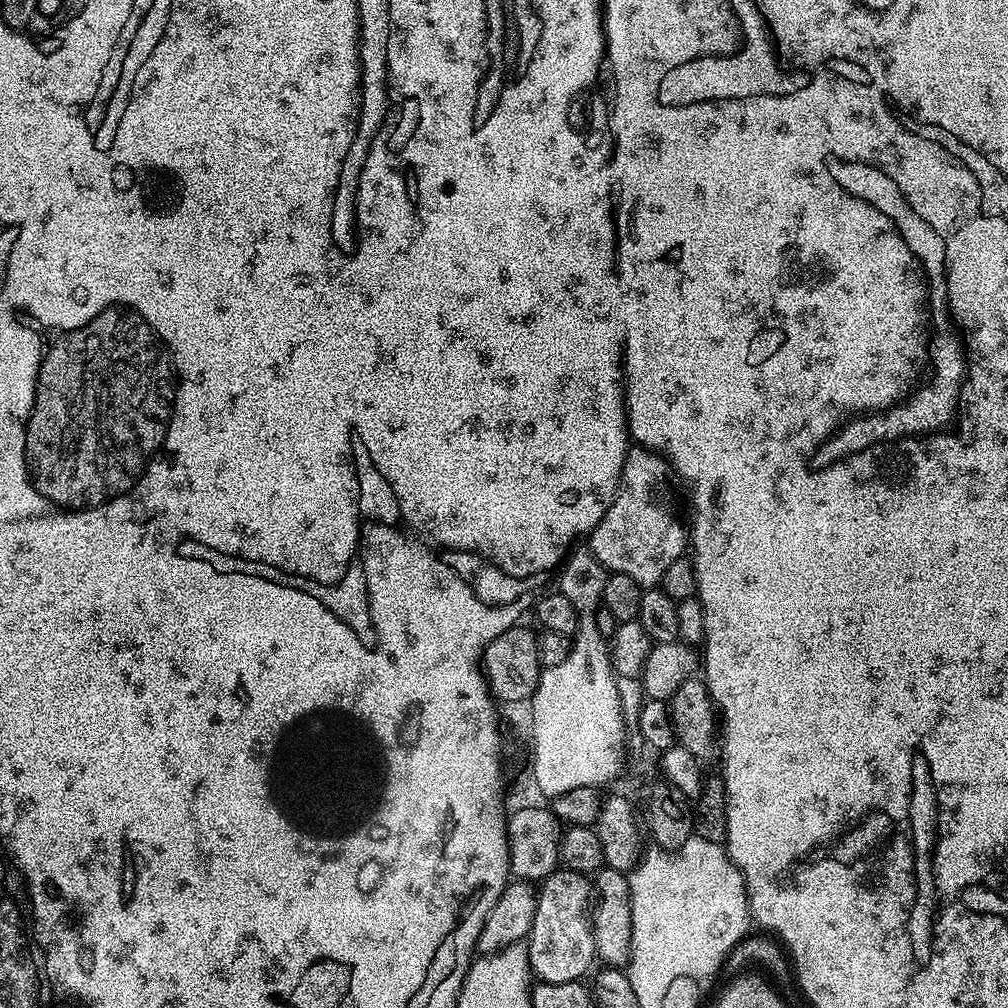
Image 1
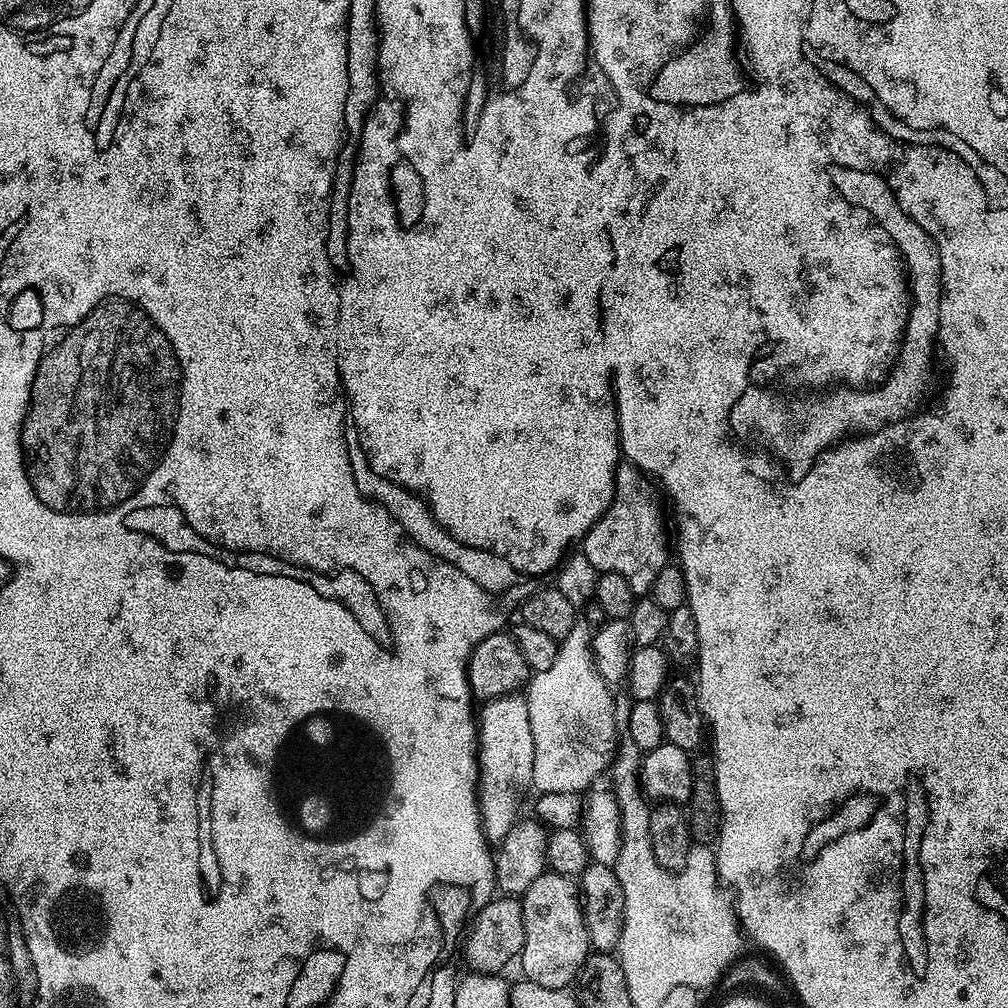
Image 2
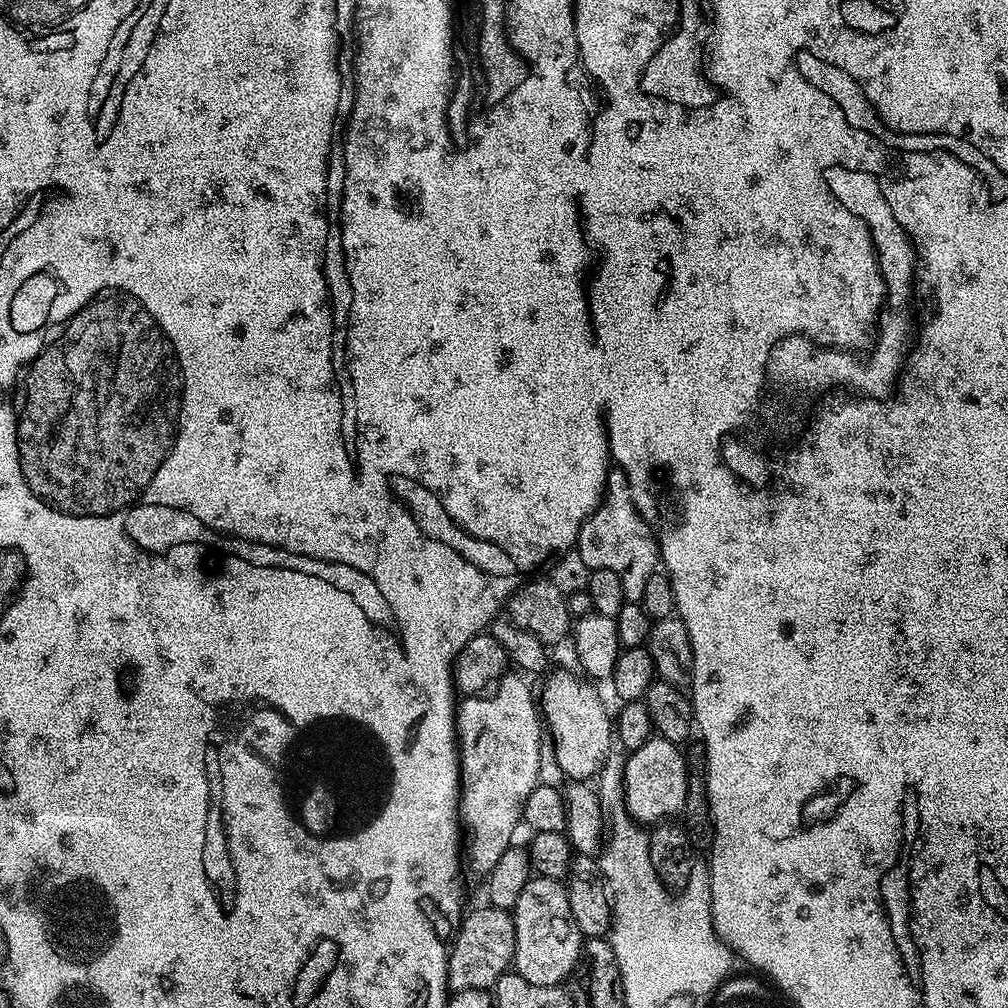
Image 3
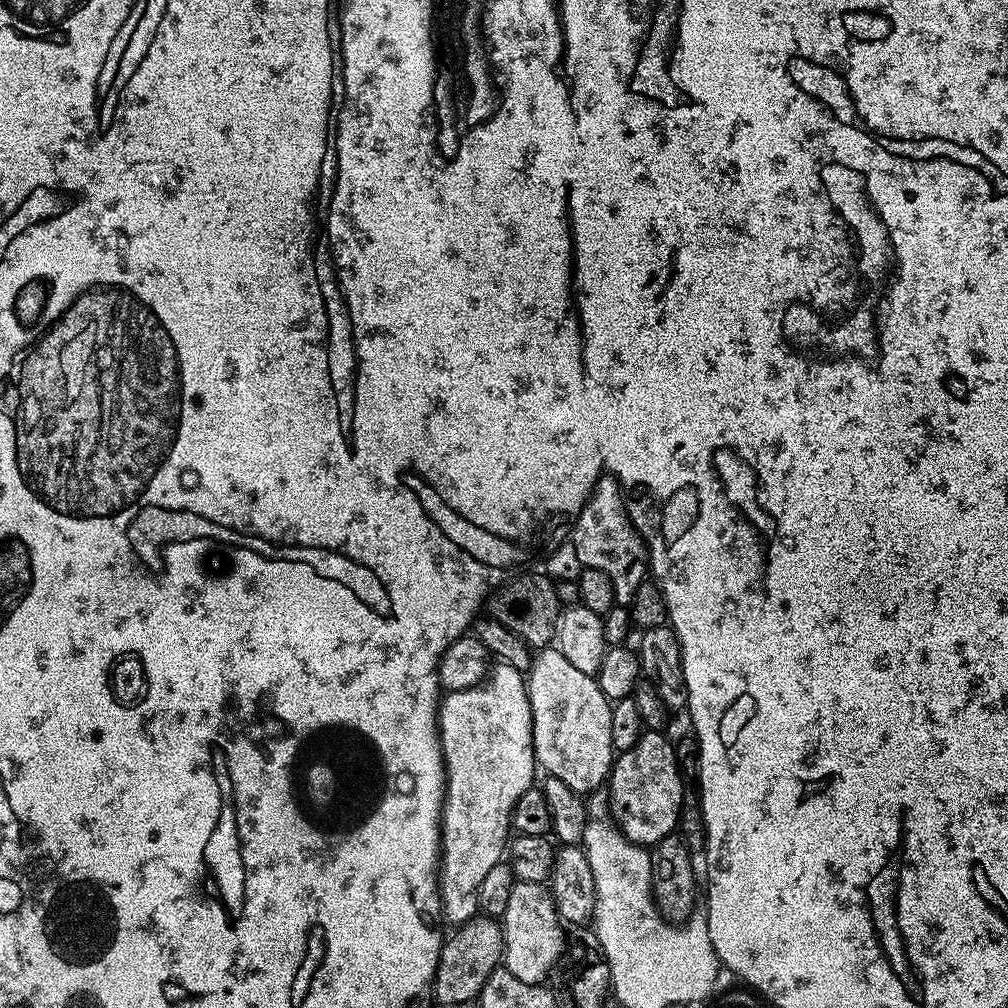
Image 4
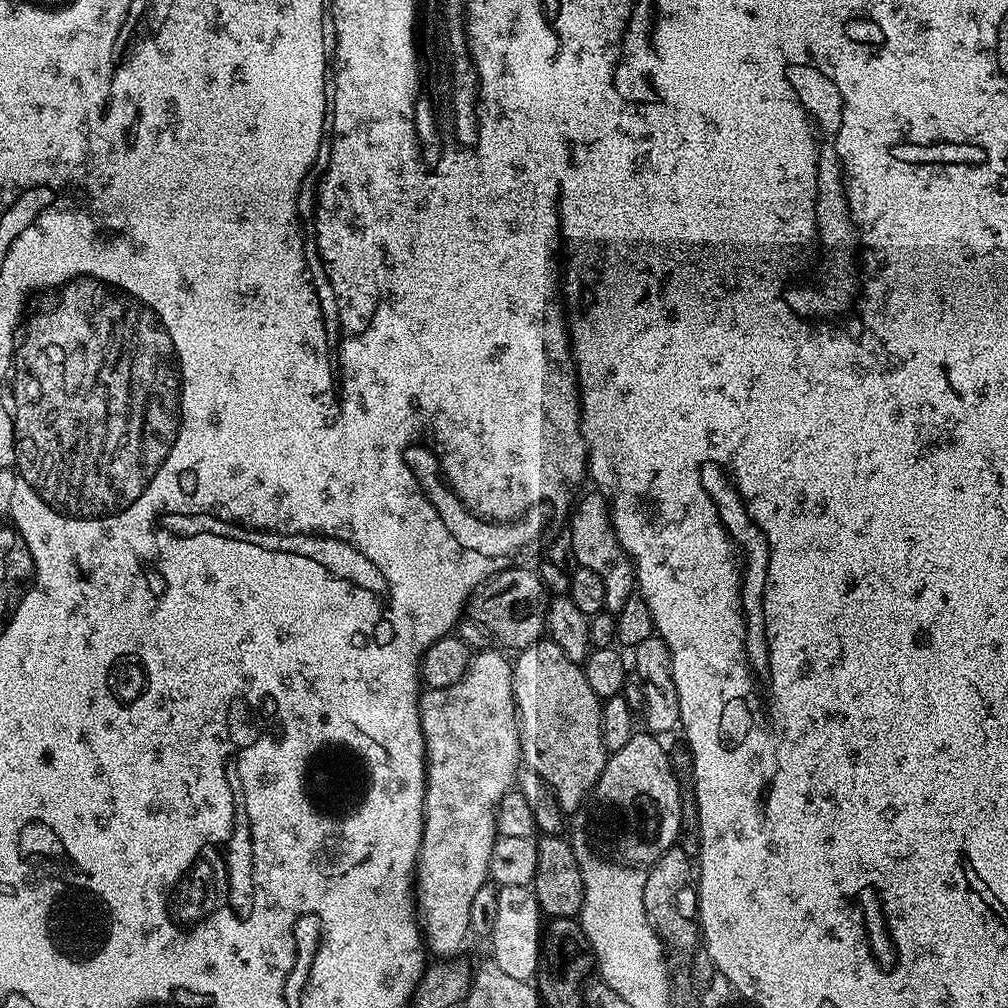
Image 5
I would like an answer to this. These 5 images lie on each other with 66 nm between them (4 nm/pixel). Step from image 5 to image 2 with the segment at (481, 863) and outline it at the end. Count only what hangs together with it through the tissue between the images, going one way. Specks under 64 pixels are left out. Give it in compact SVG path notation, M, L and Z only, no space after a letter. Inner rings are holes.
M523 695L500 696L487 701L481 708L484 709L478 712L480 824L489 841L499 842L516 825L521 815L520 803L532 788L534 734L530 734L528 702Z

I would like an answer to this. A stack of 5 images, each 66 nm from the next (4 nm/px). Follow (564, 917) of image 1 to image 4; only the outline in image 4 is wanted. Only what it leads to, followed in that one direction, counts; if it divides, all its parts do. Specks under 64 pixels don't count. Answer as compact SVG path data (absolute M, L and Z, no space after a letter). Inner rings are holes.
M516 880L506 901L502 917L504 930L503 967L514 974L521 982L544 984L548 971L565 955L566 928L560 919L560 911L552 898L551 891L544 884ZM564 928L565 932L564 932Z

